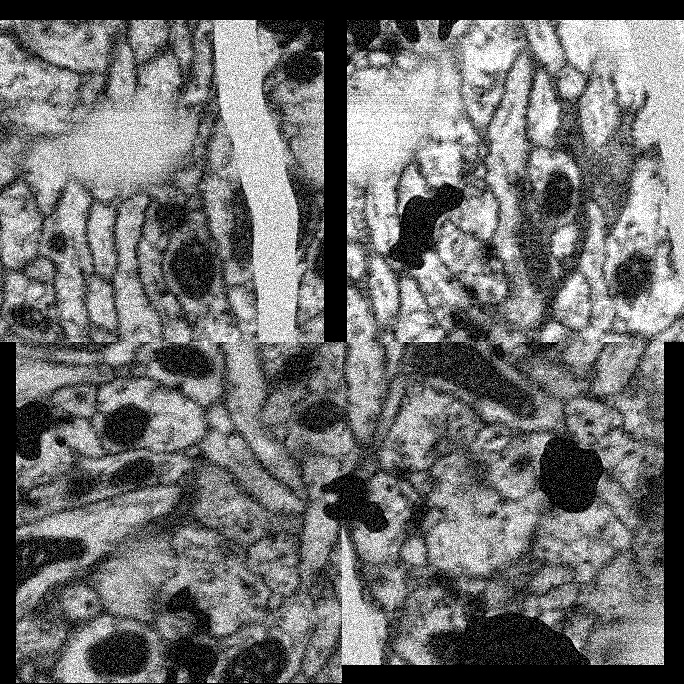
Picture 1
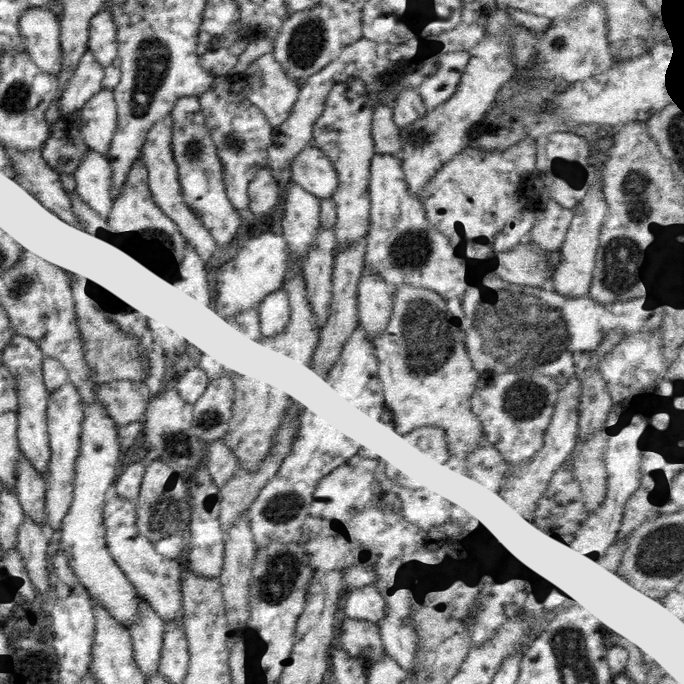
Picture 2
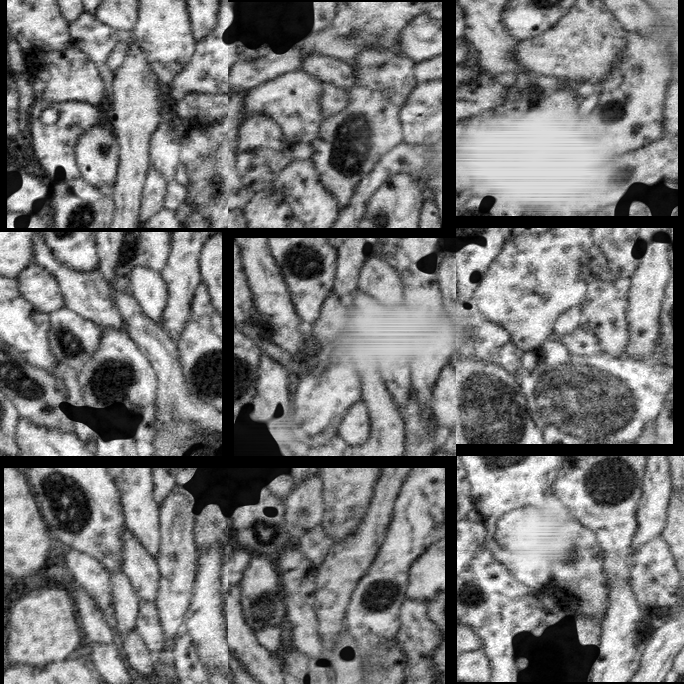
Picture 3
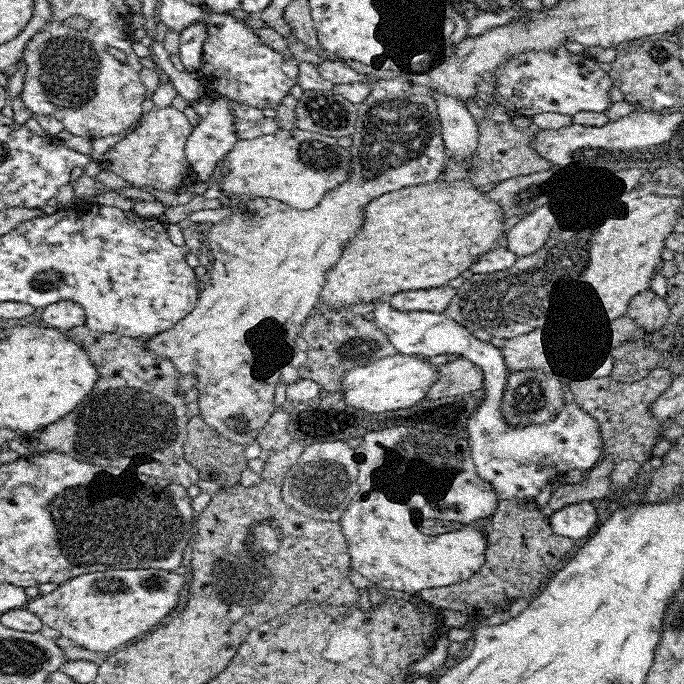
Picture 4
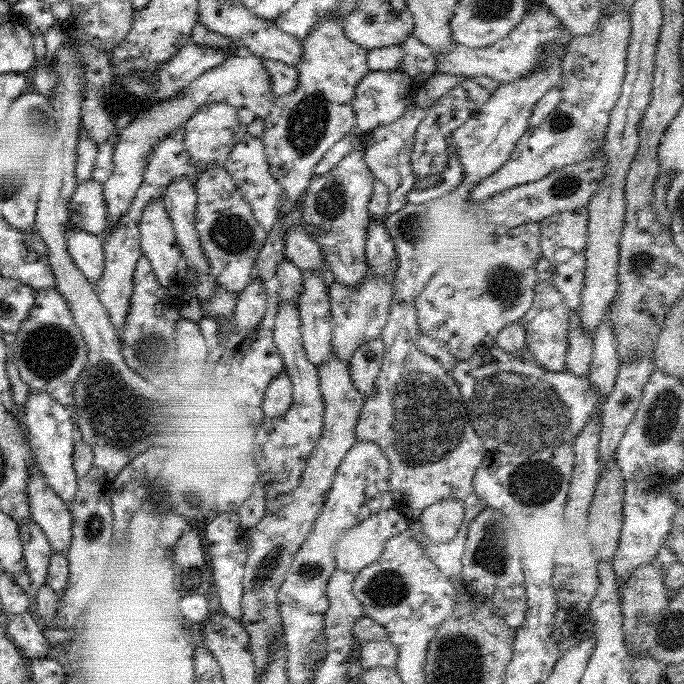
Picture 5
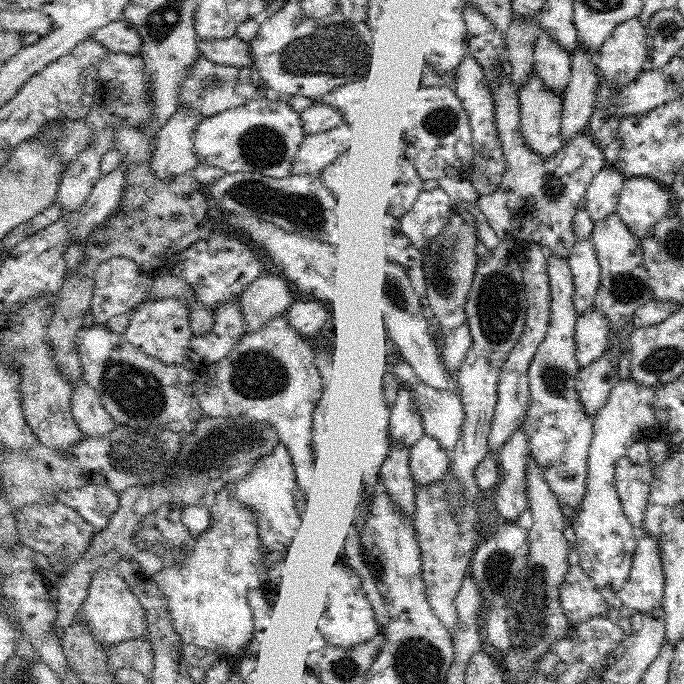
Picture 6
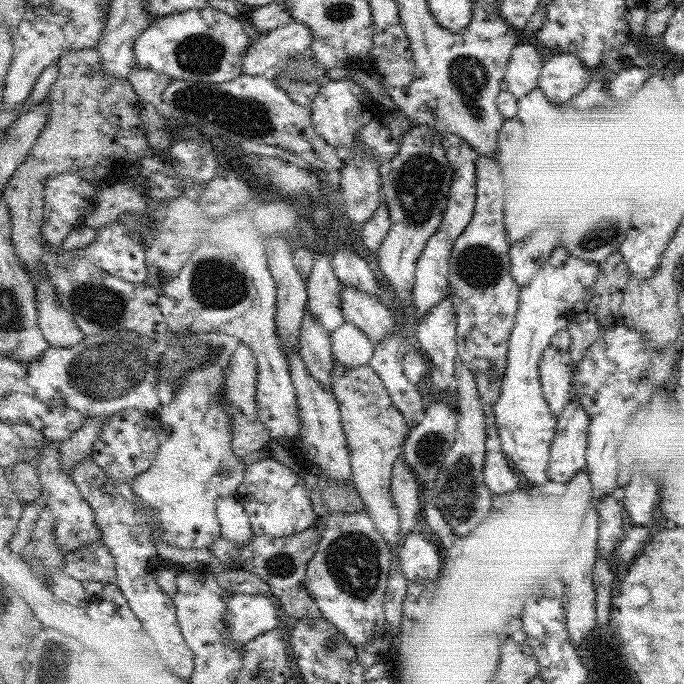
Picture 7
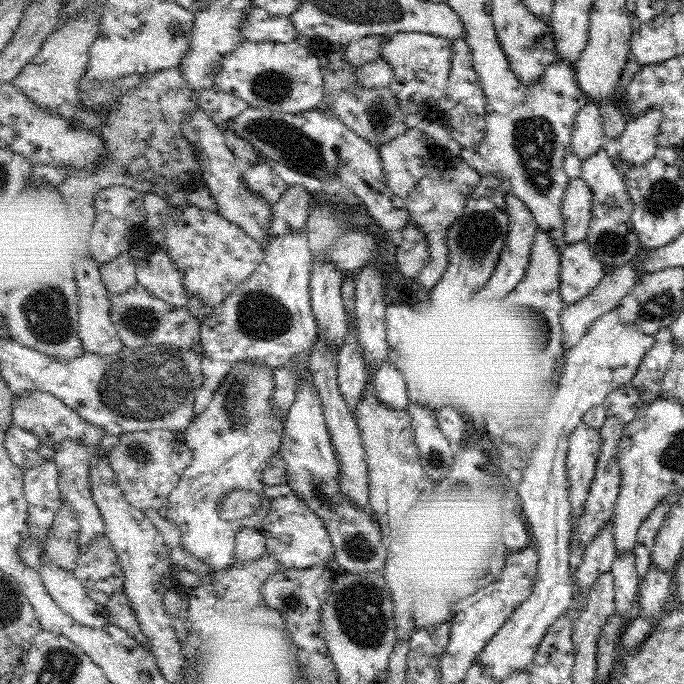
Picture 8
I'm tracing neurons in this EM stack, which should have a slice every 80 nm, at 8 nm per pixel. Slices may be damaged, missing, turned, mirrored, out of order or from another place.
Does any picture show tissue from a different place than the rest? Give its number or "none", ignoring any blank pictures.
4

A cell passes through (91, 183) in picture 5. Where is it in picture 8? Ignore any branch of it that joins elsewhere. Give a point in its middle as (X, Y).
(576, 202)

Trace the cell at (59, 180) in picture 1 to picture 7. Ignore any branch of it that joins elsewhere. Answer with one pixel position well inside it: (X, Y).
(563, 76)

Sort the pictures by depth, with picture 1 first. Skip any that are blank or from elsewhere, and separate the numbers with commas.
1, 6, 7, 8, 2, 3, 5

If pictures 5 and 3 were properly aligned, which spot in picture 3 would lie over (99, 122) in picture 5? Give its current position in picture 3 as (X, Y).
(166, 146)

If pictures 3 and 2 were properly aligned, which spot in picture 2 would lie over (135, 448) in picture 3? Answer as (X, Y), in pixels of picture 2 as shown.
(41, 356)

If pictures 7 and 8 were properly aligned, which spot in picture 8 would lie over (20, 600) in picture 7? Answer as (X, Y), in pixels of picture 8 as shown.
(29, 606)

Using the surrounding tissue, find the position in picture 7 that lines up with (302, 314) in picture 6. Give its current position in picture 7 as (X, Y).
(258, 220)

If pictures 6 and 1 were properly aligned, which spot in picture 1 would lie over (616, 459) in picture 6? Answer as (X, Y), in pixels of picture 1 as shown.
(433, 72)

